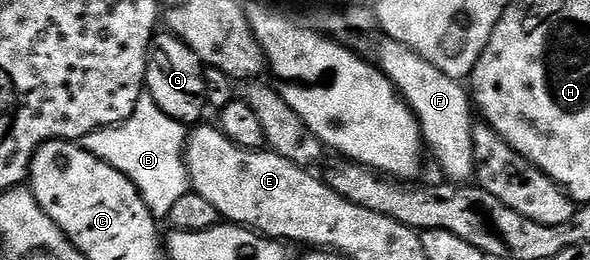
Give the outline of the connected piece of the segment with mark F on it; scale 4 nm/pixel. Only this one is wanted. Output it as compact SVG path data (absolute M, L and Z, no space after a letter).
M378 40L375 57L381 72L396 85L397 92L401 94L405 104L413 110L417 124L421 126L424 144L433 148L438 167L449 176L446 178L453 183L472 182L477 167L473 158L475 117L471 112L471 97L466 86L443 75L439 67L427 63L427 59L423 59L415 51L411 51L411 47L398 41Z

